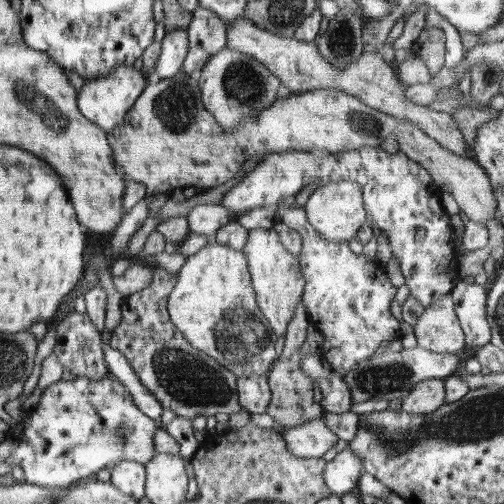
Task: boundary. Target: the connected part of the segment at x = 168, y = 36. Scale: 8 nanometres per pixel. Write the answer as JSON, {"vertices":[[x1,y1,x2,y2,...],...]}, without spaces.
{"vertices":[[174,29,166,33,161,43,161,52,156,62,156,72,152,79,174,77,180,69,189,50,189,32,186,29]]}

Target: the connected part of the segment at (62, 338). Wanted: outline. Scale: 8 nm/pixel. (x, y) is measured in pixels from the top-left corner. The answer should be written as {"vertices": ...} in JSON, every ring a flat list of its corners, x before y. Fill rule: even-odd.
{"vertices":[[76,311,71,312,68,318,64,318,58,323,56,328,57,341,54,345,53,353,56,354,56,360,62,364,62,370,72,374,75,377,86,376,90,380,102,380,110,372,104,360,104,352,102,350,102,335,97,326,94,326,89,315,80,314]]}

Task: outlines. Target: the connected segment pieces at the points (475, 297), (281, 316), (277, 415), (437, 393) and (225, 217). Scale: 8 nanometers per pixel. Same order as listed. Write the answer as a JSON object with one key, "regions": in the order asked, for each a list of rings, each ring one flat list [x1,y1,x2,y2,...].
{"regions":[[[458,282,451,290,455,311,464,331,467,356,491,342,491,330,486,312,486,285]],[[273,228,248,229,248,242,242,250,246,256,252,288,257,304,272,330,280,337,285,334,287,324,294,318,298,302,302,299,305,278,296,258,281,244,280,236]],[[277,358,270,371,267,372,271,400,266,413,283,426,295,427,314,418,322,417,325,413,320,404,314,402,313,382,304,374,300,362,295,358]],[[443,376,430,377,417,382,402,400,401,410,410,414,432,415,445,404]],[[222,203,196,205,186,219,188,232,204,235,211,242,214,242,218,229,233,221,228,207,224,207]]]}

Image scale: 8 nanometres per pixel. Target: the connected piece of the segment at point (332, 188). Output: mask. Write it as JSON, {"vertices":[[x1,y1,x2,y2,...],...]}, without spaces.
{"vertices":[[338,181,319,186,308,198,304,205,306,218,325,239,329,242,348,242,355,238,364,223,368,222,364,199,359,185,349,181]]}

